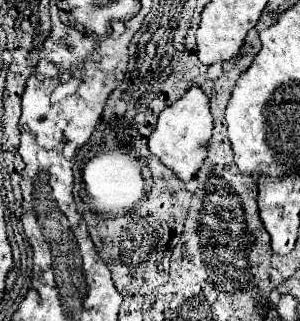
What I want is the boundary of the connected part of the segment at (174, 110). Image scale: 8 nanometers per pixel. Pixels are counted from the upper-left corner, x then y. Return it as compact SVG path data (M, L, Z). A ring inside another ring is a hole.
M193 85L181 99L161 111L155 131L149 135L149 151L157 155L163 165L173 169L181 181L195 177L199 167L207 157L209 139L213 135L213 115L209 109L209 97L201 91L199 85Z

